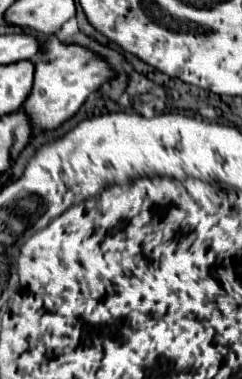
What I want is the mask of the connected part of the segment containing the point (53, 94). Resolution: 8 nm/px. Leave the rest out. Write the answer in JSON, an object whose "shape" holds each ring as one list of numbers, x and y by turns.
{"shape":[[56,34,46,36,44,46,40,48,42,56,52,56,52,60,38,60,36,76,34,76,34,88,30,92,30,98,24,102,26,112,34,116,34,128,36,130,52,130,58,128,64,120,72,118,78,108,88,100,92,92,98,92,102,84,110,82,116,72,108,64,106,58,96,54,90,48,84,48,80,44,66,44,60,42]]}

